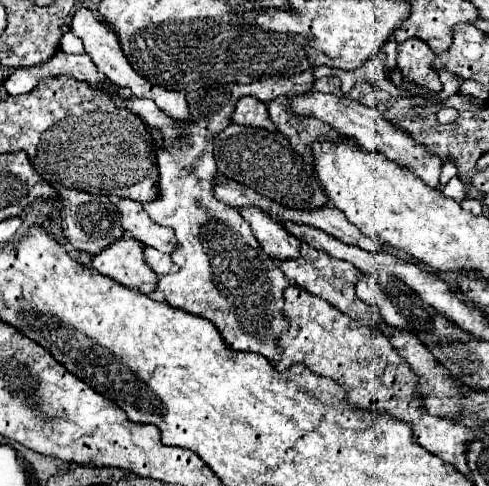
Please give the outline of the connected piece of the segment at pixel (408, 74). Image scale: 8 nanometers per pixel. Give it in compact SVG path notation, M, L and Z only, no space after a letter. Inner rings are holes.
M407 39L397 47L397 63L395 67L403 73L403 79L415 83L419 87L427 87L433 93L439 93L441 81L439 75L431 69L435 53L421 39Z

